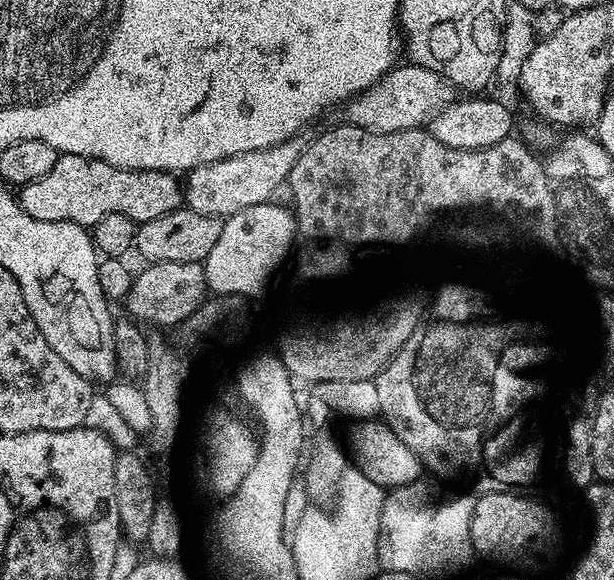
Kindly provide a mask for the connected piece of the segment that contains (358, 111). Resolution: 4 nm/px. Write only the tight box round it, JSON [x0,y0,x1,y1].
[342,61,457,133]

